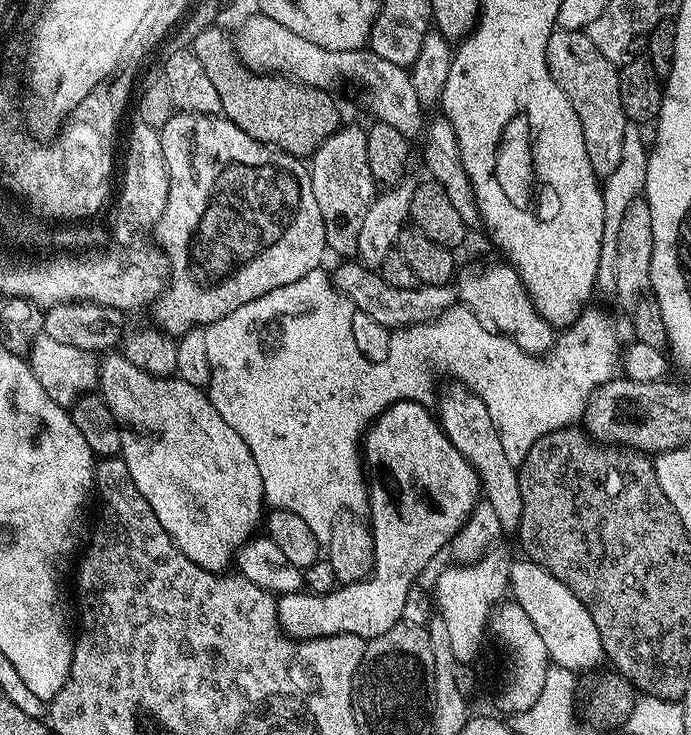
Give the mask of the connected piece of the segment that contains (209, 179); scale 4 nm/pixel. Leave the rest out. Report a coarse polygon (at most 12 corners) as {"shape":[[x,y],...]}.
{"shape":[[223,115],[159,129],[179,338],[321,267],[303,159]]}

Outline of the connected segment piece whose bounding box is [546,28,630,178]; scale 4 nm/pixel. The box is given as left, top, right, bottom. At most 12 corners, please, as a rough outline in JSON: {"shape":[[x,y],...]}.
{"shape":[[587,31],[546,42],[598,178],[622,159],[630,122],[617,65]]}

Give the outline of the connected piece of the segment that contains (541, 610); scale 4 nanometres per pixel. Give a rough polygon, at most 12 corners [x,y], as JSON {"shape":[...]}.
{"shape":[[533,560],[506,584],[545,642],[577,674],[606,657],[590,610]]}

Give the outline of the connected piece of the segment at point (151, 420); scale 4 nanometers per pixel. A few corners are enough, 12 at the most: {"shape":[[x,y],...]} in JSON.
{"shape":[[122,354],[98,392],[138,494],[223,573],[266,516],[250,446],[199,387]]}

